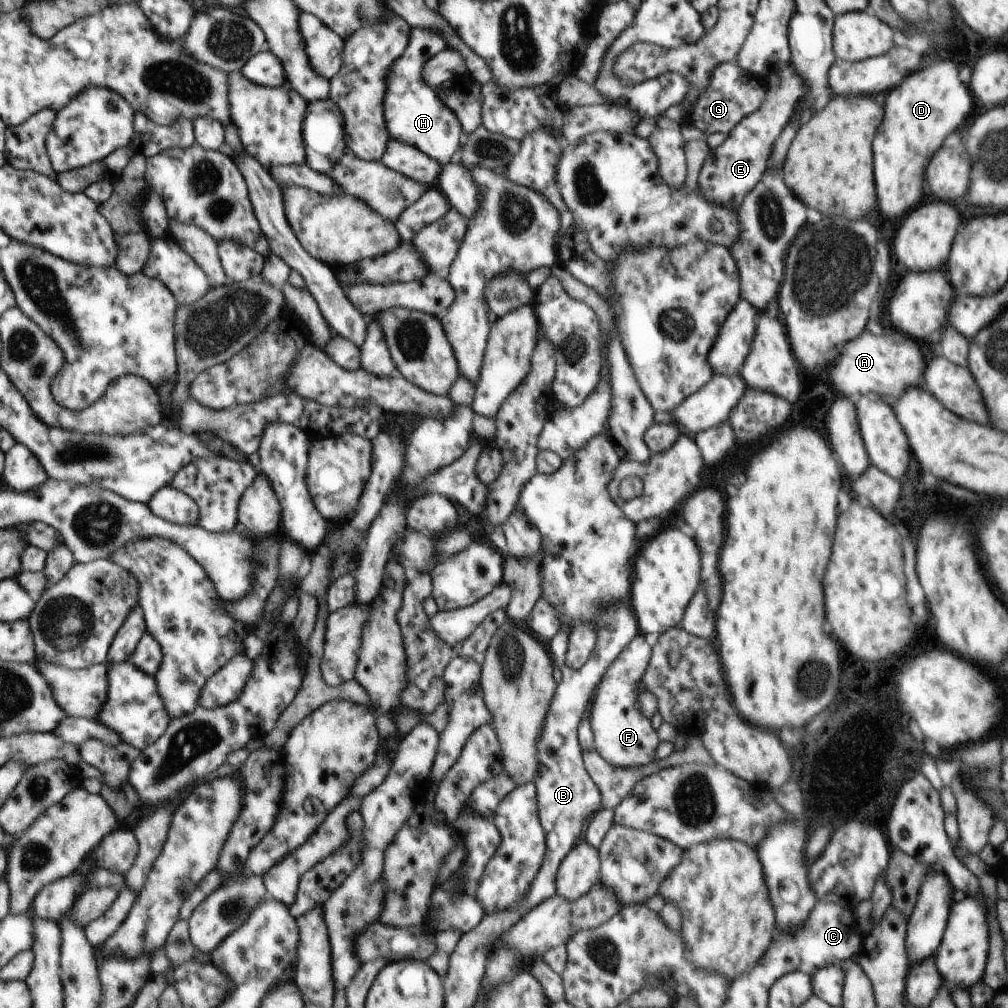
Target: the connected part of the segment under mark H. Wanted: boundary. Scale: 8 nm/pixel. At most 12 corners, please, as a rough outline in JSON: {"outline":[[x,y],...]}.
{"outline":[[411,27],[387,76],[392,139],[441,165],[455,161],[463,127],[422,78],[450,48]]}

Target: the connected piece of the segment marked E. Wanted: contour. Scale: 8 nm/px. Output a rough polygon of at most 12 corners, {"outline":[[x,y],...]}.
{"outline":[[788,63],[713,148],[698,186],[738,210],[807,93]]}

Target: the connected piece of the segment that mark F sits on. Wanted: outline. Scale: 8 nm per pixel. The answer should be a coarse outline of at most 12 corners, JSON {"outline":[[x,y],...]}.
{"outline":[[638,632],[606,669],[587,715],[595,750],[623,769],[660,742],[637,705],[651,646]]}

